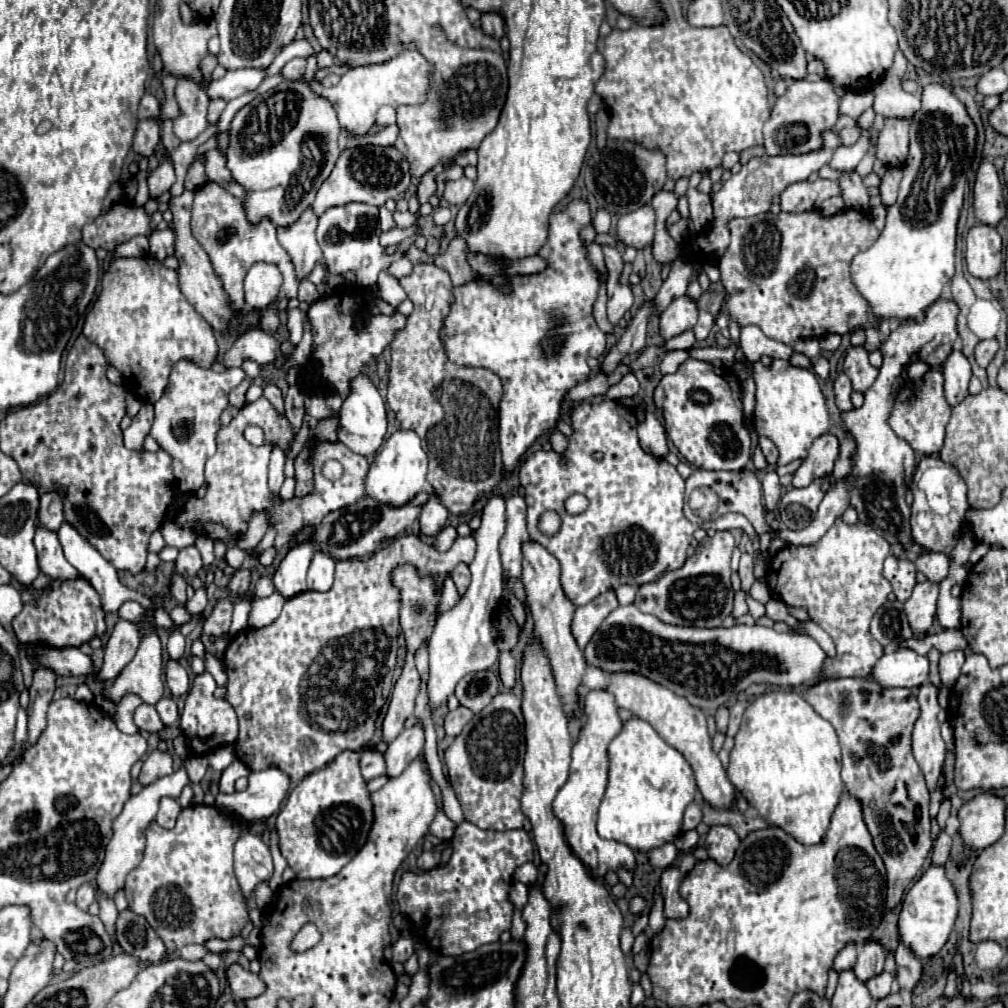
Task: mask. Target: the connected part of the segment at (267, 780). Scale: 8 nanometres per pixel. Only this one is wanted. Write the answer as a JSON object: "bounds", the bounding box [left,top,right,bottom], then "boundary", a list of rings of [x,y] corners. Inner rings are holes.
{"bounds":[215,768,289,824],"boundary":[[[279,768],[251,772],[245,792],[218,794],[215,805],[245,824],[267,820],[269,816],[279,812],[281,802],[289,792],[289,784],[289,776]]]}

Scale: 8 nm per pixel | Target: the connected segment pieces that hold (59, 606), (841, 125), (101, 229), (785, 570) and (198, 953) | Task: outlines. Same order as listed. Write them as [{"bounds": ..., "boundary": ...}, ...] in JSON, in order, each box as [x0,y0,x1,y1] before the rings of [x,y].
[{"bounds":[13,578,105,646],"boundary":[[[85,578],[65,580],[59,586],[45,590],[33,604],[25,604],[23,612],[13,620],[13,632],[19,642],[45,642],[49,646],[81,646],[95,634],[105,634],[105,612],[101,608],[99,594]]]},{"bounds":[835,114,861,146],"boundary":[[[843,114],[839,116],[839,120],[835,124],[835,132],[839,134],[841,144],[845,144],[845,146],[855,144],[859,140],[859,136],[861,136],[861,128],[857,126],[857,120],[853,120],[849,116],[843,116]]]},{"bounds":[83,202,151,252],"boundary":[[[119,202],[113,204],[107,214],[83,228],[83,242],[91,248],[105,248],[111,252],[133,236],[151,236],[151,232],[149,216],[143,208],[137,208],[131,202]]]},{"bounds":[769,520,891,680],"boundary":[[[837,520],[817,544],[789,544],[773,556],[769,570],[777,570],[773,584],[775,596],[785,604],[805,608],[811,620],[835,642],[837,656],[825,660],[821,680],[841,676],[865,678],[883,656],[883,648],[869,634],[869,622],[891,592],[891,584],[881,574],[887,556],[889,542],[871,530],[871,526],[863,522],[849,526],[843,520]]]},{"bounds":[179,944,207,960],"boundary":[[[189,944],[179,952],[179,956],[187,958],[187,960],[201,960],[205,954],[207,954],[207,950],[201,944]]]}]

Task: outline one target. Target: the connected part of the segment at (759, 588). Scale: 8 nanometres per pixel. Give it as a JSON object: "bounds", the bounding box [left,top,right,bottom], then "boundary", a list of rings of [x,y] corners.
{"bounds":[749,582,771,604],"boundary":[[[755,582],[753,584],[753,588],[751,588],[751,592],[749,592],[757,602],[761,602],[761,604],[767,604],[769,602],[769,598],[771,598],[771,594],[769,594],[769,588],[765,586],[765,584],[759,584],[759,582]]]}

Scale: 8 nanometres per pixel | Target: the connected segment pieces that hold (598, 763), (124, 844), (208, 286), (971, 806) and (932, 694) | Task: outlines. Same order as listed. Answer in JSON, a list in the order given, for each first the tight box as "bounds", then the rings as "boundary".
[{"bounds":[553,690,637,880],"boundary":[[[593,690],[585,696],[585,708],[583,708],[583,720],[581,720],[581,734],[577,744],[573,746],[573,762],[569,770],[569,778],[565,786],[559,790],[557,798],[553,800],[553,814],[563,824],[563,832],[567,838],[567,844],[571,846],[573,854],[585,862],[589,868],[589,874],[597,880],[603,880],[607,870],[635,870],[637,860],[635,852],[621,842],[605,840],[597,834],[597,808],[601,804],[605,786],[607,786],[607,746],[609,742],[621,732],[621,718],[617,714],[617,704],[613,696],[605,690]]]},{"bounds":[97,768,189,898],"boundary":[[[181,768],[179,772],[171,774],[171,776],[165,776],[165,778],[159,778],[155,780],[153,784],[145,786],[139,794],[131,796],[123,808],[123,812],[115,818],[113,822],[113,838],[109,840],[107,844],[107,854],[105,854],[105,860],[99,868],[99,874],[97,874],[97,886],[99,890],[107,890],[107,894],[111,894],[111,898],[115,896],[115,892],[119,892],[123,886],[125,886],[125,878],[127,874],[139,866],[141,858],[143,858],[143,850],[145,850],[145,830],[149,826],[149,822],[155,820],[155,814],[157,814],[157,806],[159,806],[159,798],[163,796],[171,796],[171,798],[179,798],[183,786],[189,782],[185,770]]]},{"bounds":[169,190,239,330],"boundary":[[[185,190],[181,196],[173,196],[169,200],[169,210],[173,214],[173,230],[175,230],[175,258],[179,250],[179,268],[177,268],[177,278],[179,278],[179,288],[187,302],[211,324],[215,330],[229,330],[239,322],[239,314],[235,314],[229,306],[229,298],[221,286],[221,280],[213,272],[211,260],[207,252],[201,248],[201,244],[195,240],[191,234],[191,206],[193,206],[193,192]]]},{"bounds":[959,794,1005,850],"boundary":[[[979,794],[959,810],[959,836],[971,850],[995,844],[1005,828],[1005,800],[993,794]]]},{"bounds":[913,684,945,792],"boundary":[[[923,684],[919,686],[917,700],[921,706],[921,716],[915,722],[913,730],[913,756],[919,762],[919,768],[927,780],[929,792],[937,790],[939,776],[945,762],[945,742],[939,730],[939,702],[937,702],[937,686]]]}]

